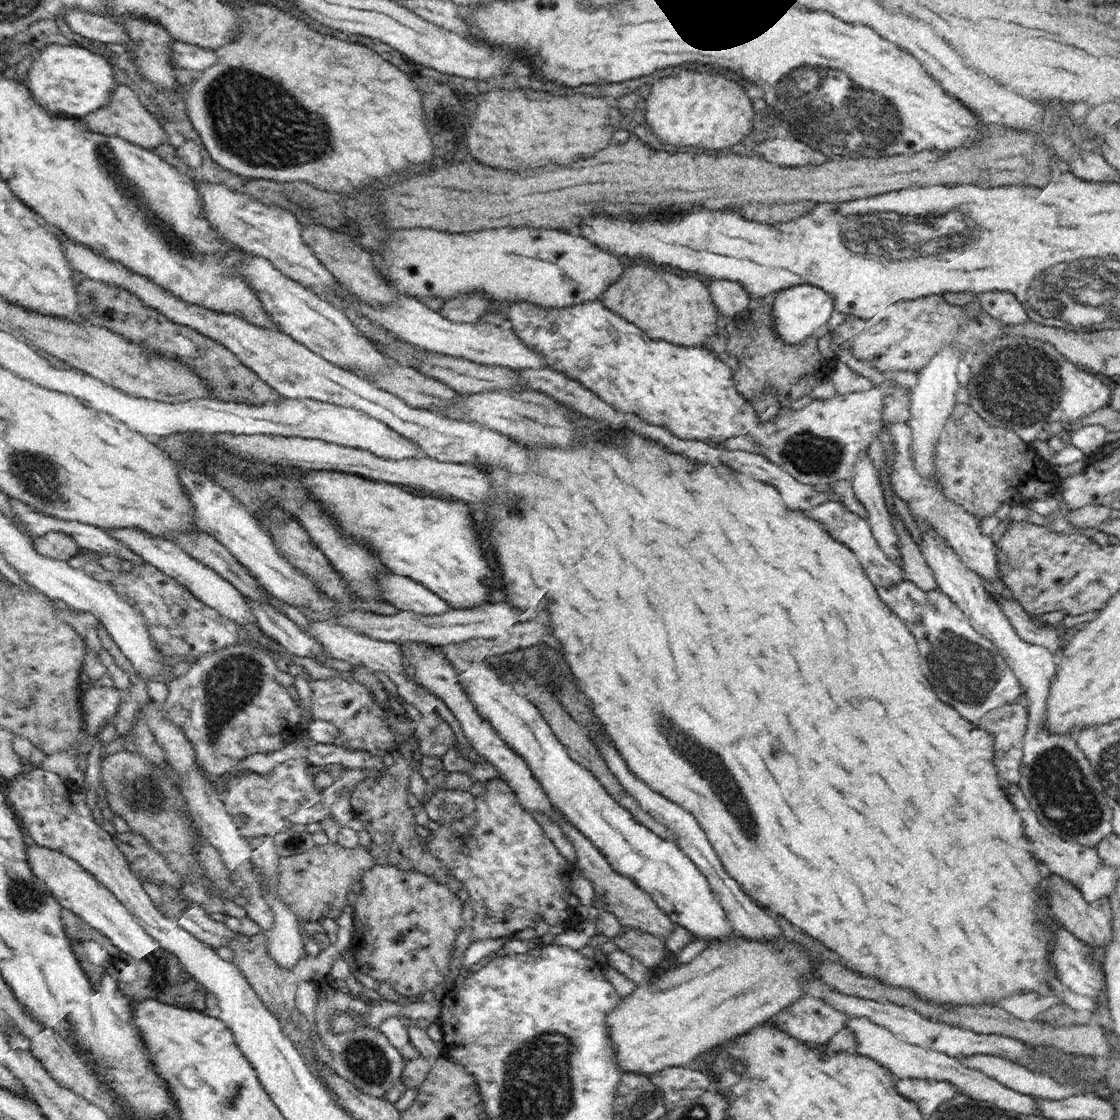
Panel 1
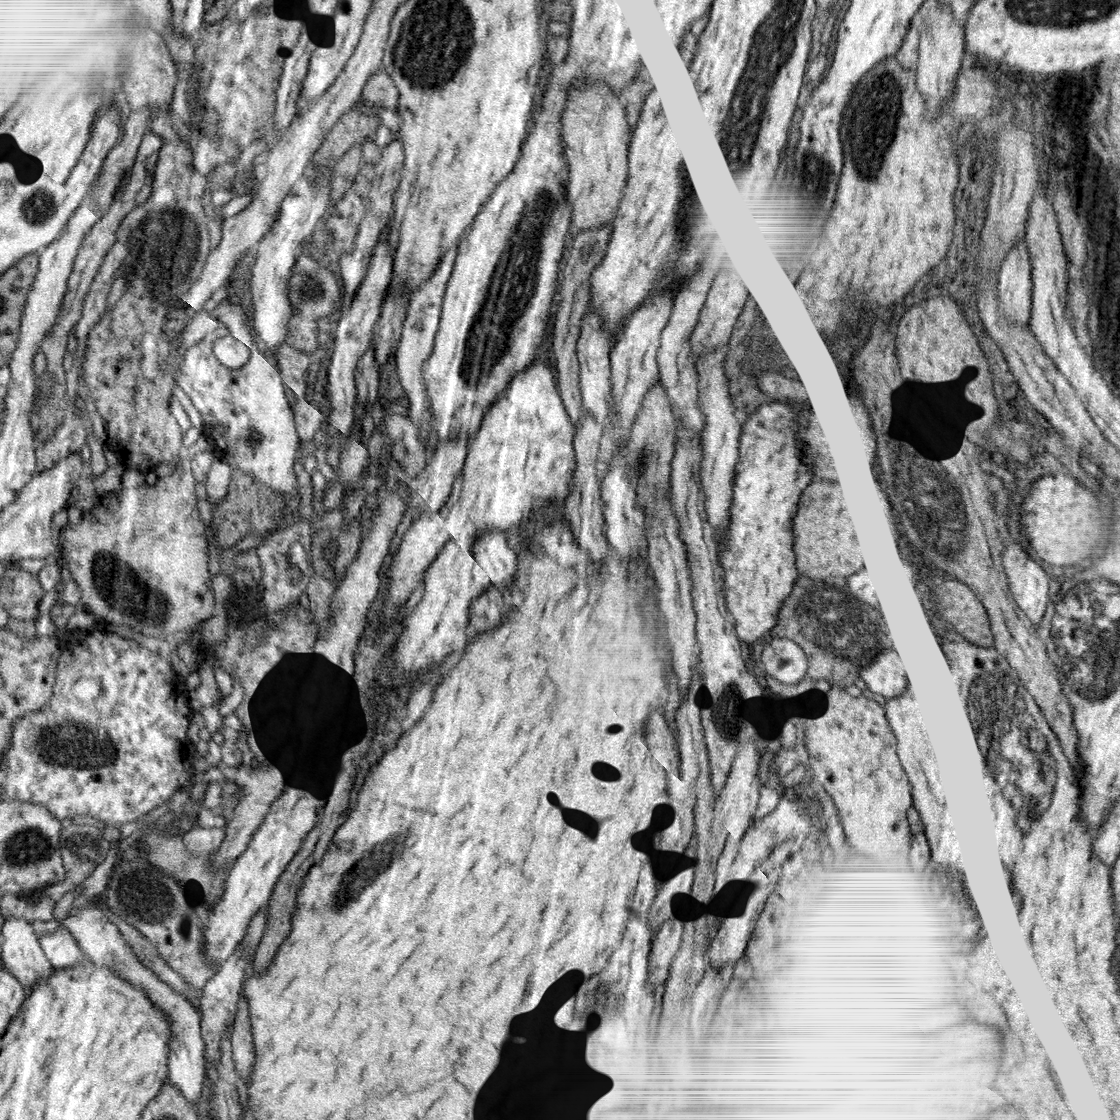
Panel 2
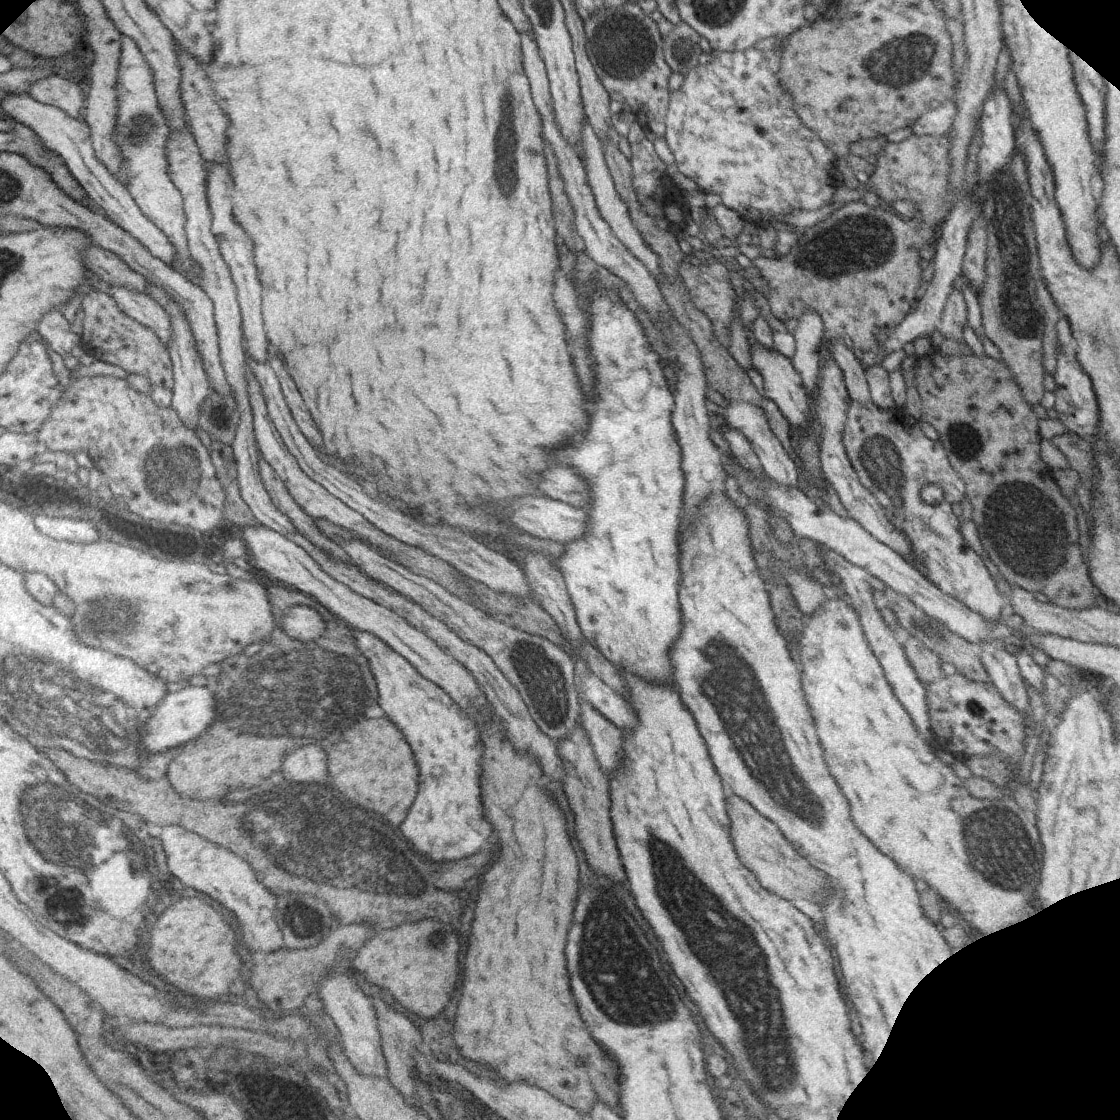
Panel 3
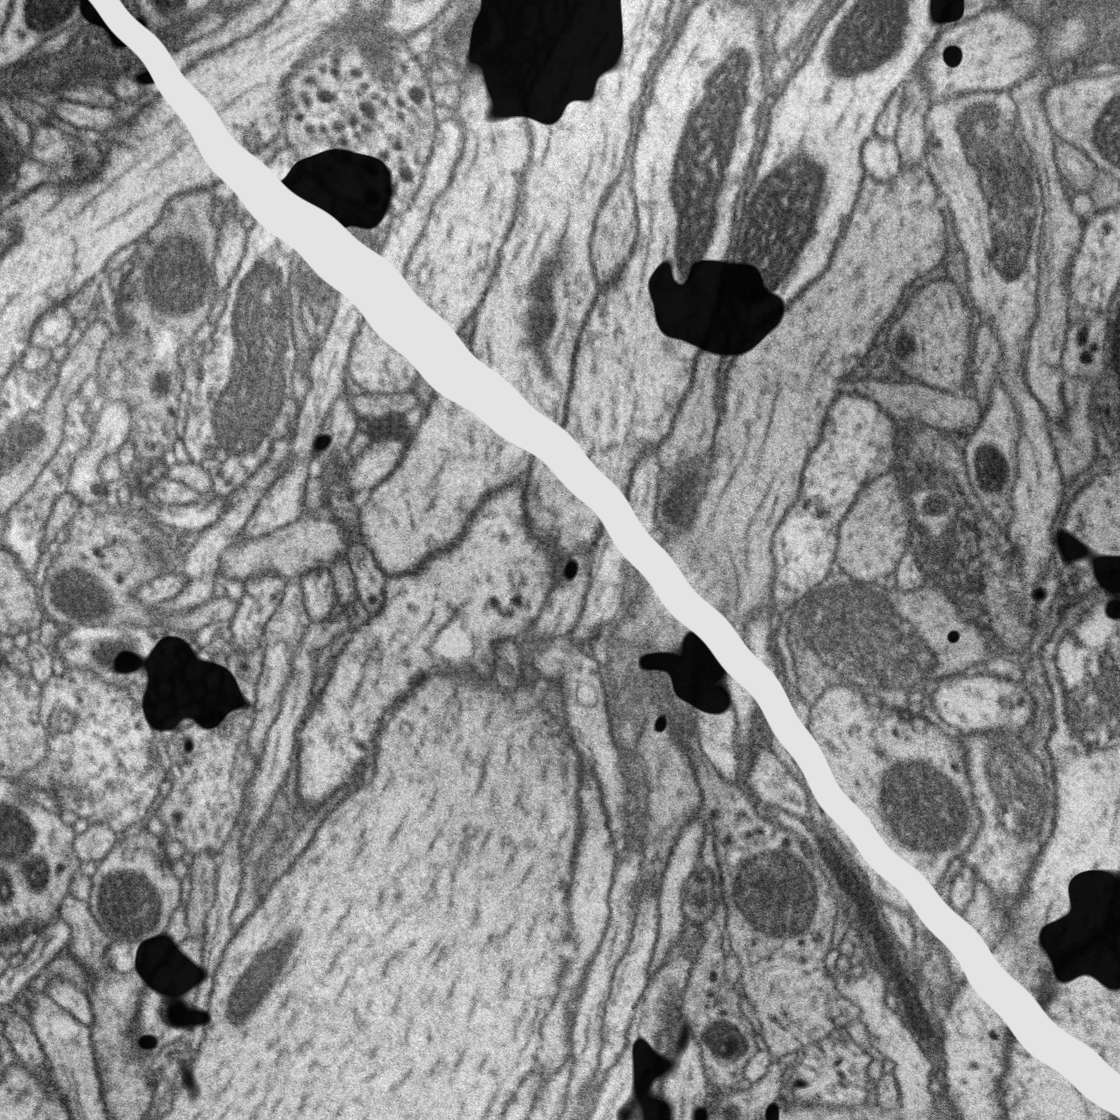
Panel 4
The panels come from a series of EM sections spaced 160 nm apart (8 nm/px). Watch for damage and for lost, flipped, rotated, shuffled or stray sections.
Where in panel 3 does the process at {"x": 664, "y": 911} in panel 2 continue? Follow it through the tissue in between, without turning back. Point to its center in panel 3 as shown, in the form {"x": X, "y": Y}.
{"x": 237, "y": 249}

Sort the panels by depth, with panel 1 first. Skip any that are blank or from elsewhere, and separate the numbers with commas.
1, 2, 3, 4

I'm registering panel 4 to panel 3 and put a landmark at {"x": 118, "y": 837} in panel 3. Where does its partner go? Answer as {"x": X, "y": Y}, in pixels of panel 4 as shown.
{"x": 1066, "y": 654}

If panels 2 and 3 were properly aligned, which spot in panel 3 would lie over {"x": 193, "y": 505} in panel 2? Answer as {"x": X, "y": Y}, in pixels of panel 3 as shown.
{"x": 861, "y": 357}

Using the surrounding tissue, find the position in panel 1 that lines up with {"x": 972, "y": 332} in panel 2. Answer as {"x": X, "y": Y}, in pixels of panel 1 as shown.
{"x": 500, "y": 92}

